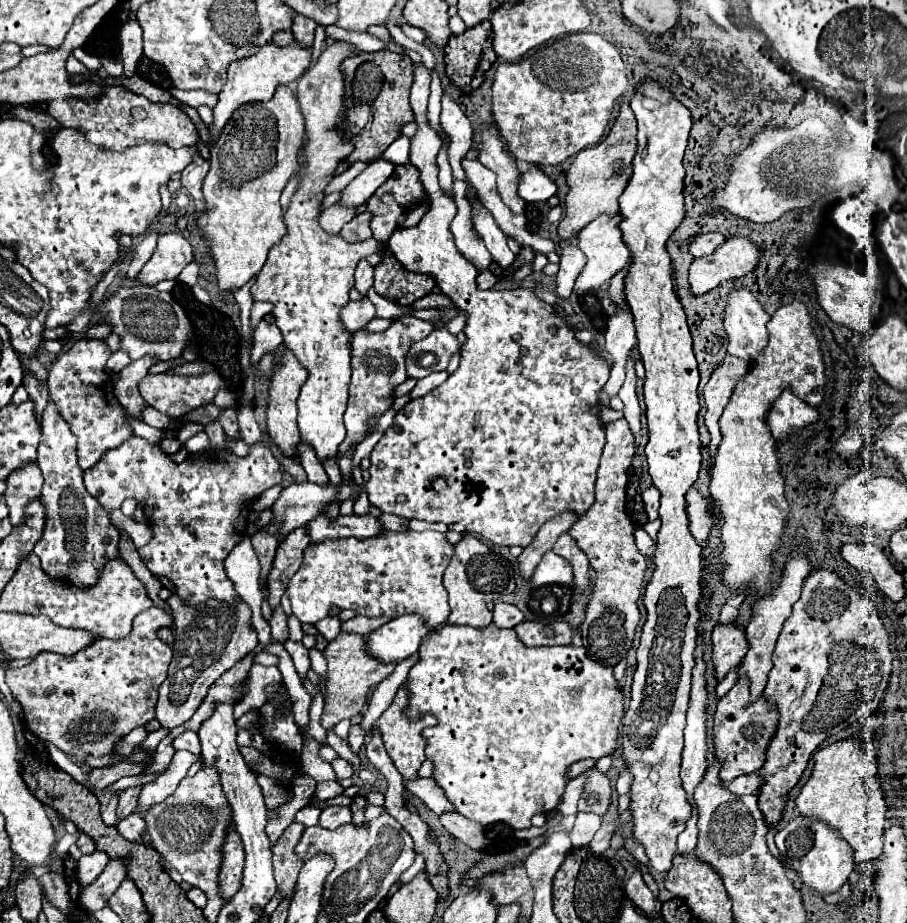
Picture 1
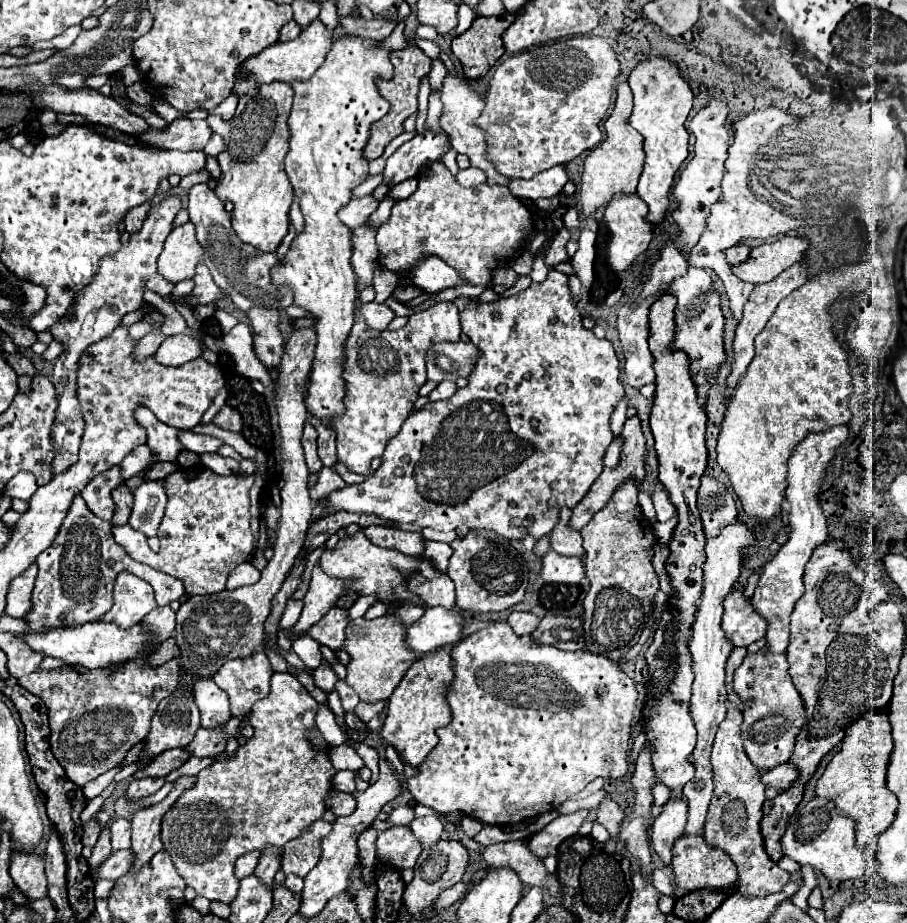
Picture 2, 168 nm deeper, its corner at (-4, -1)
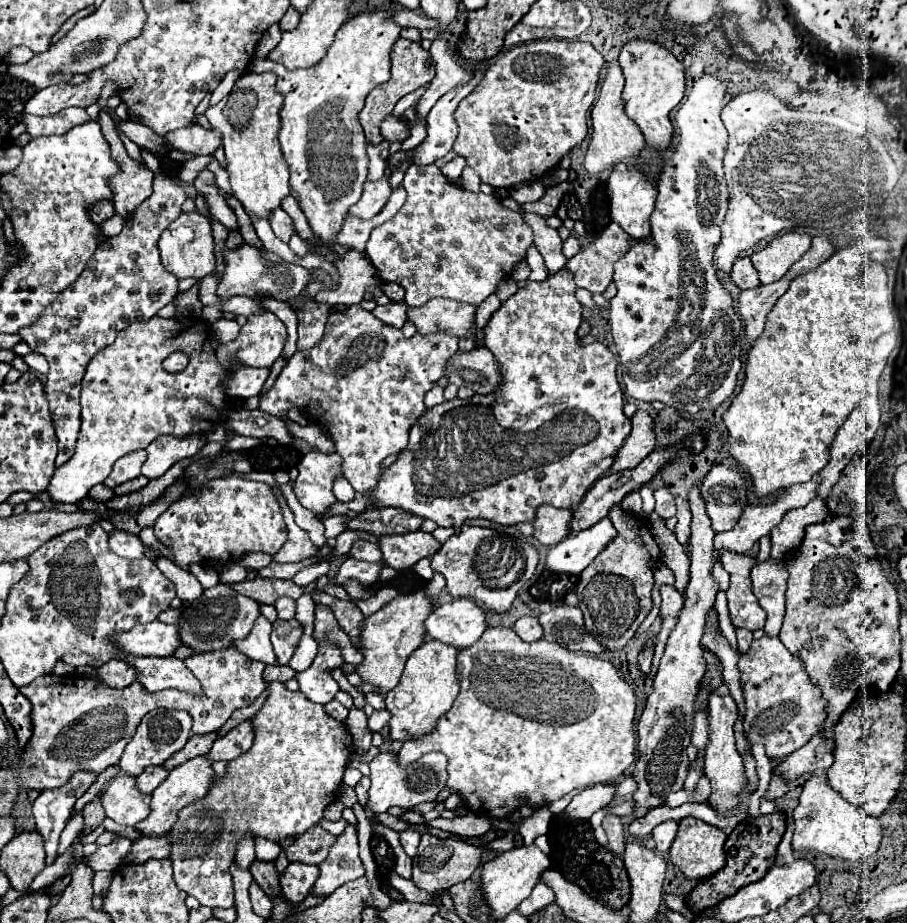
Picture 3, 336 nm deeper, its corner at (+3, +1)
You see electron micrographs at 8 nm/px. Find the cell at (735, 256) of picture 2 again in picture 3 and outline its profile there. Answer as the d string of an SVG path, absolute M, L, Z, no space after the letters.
M737 258L733 264L733 272L731 272L733 282L745 290L745 288L755 288L759 286L759 278L757 278L757 270L751 264L751 258Z

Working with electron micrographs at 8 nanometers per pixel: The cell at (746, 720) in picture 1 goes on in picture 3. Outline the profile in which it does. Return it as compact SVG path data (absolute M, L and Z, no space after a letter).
M763 636L753 640L751 648L741 654L737 666L747 708L743 730L749 744L763 744L769 758L785 758L819 734L821 722L825 720L821 690L807 676L803 662L793 658L779 638Z

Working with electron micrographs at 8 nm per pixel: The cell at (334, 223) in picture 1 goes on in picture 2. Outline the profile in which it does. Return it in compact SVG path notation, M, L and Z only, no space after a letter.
M372 194L362 196L362 198L354 198L348 206L344 206L344 208L338 212L338 216L340 216L340 220L342 220L350 230L354 230L354 228L358 228L360 224L368 222L370 214L378 208L378 204L380 204L380 202L378 202Z

